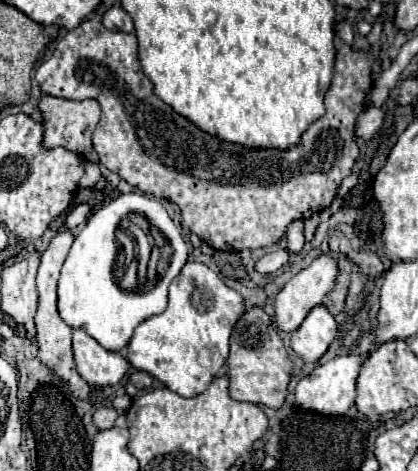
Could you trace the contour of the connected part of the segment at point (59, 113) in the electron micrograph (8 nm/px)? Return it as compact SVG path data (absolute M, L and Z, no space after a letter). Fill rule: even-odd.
M43 96L39 102L39 108L43 112L43 126L45 126L45 148L55 148L55 146L63 146L79 156L85 156L87 152L91 152L91 136L93 130L99 122L101 116L101 106L97 100L65 100L65 98L55 98L55 96Z

